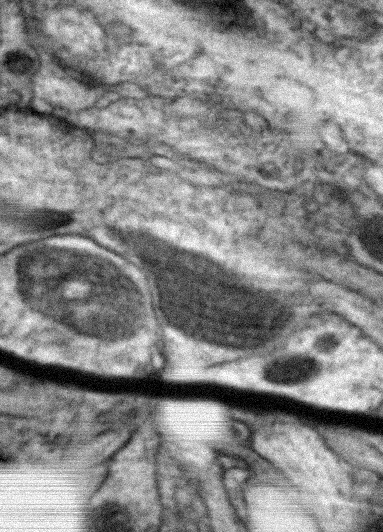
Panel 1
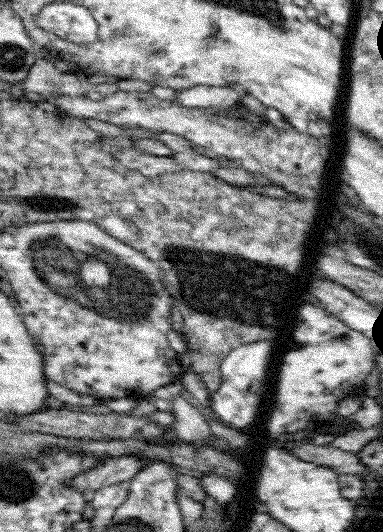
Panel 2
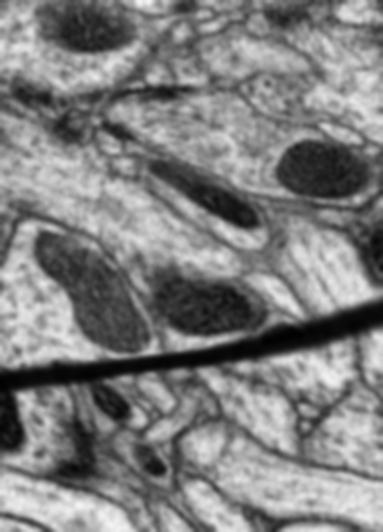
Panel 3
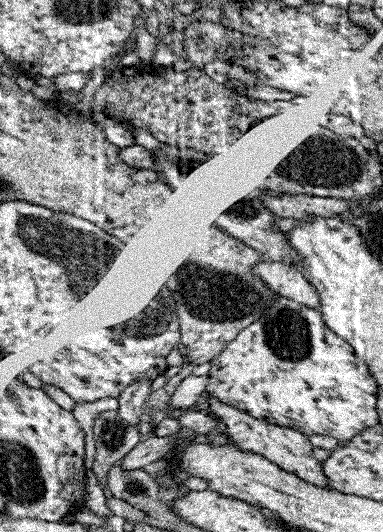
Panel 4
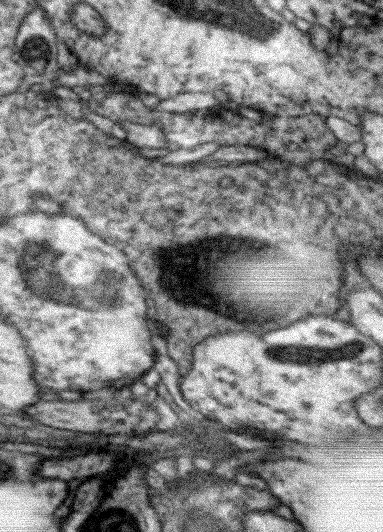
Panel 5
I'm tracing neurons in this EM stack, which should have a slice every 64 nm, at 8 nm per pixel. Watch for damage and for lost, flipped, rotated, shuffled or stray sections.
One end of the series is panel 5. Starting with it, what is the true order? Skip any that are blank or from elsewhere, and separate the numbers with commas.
5, 2, 1, 4, 3

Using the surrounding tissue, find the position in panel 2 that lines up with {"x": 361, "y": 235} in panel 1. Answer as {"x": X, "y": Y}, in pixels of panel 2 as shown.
{"x": 339, "y": 231}

